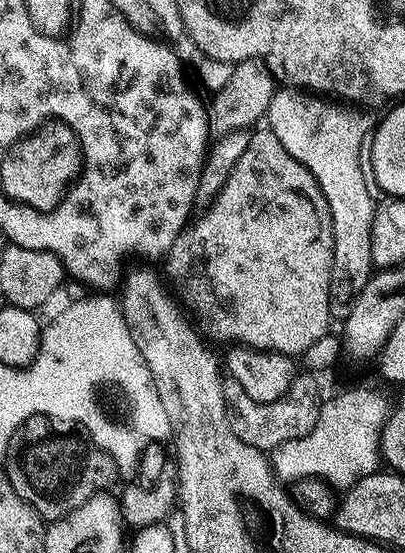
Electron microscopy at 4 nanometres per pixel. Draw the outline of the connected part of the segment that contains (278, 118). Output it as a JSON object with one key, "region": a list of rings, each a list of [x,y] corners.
{"region":[[[278,89],[266,110],[268,129],[276,133],[280,145],[284,145],[298,163],[309,169],[328,201],[334,238],[330,282],[330,306],[334,309],[349,308],[376,270],[372,257],[376,199],[370,196],[372,187],[364,166],[364,148],[372,135],[372,121],[370,123],[364,112],[349,111],[346,107],[349,106],[311,97],[302,89]]]}

